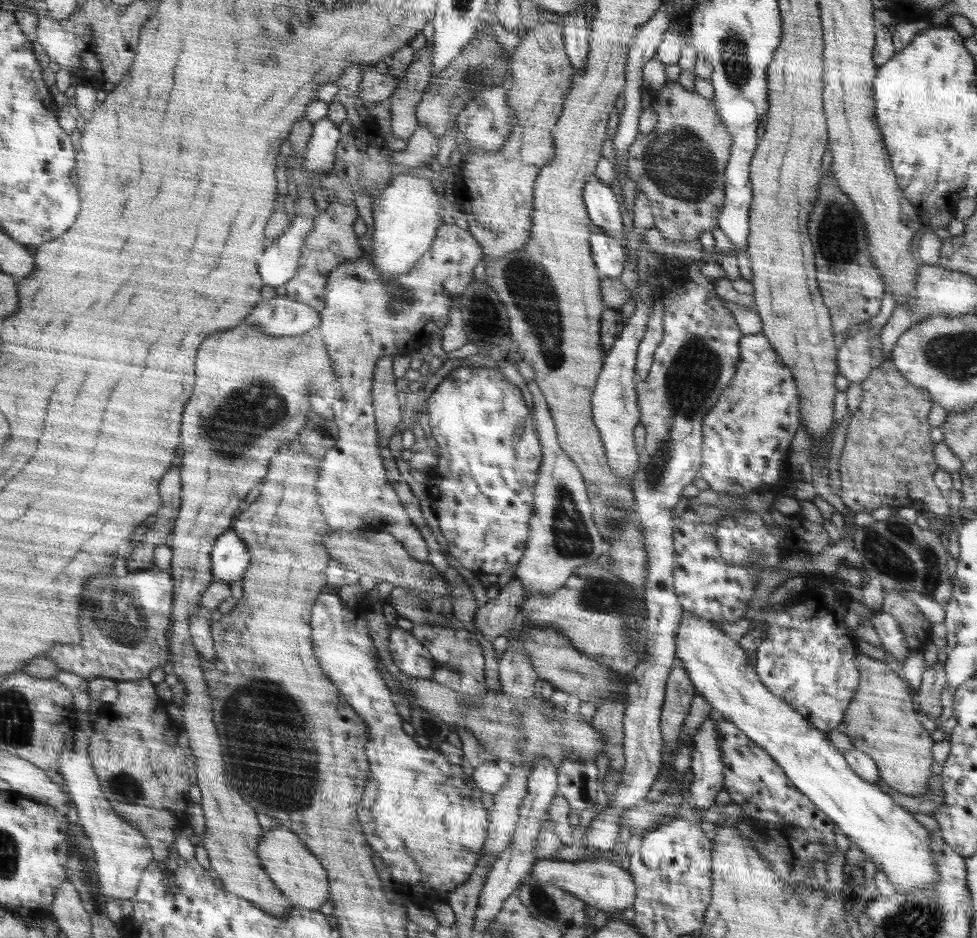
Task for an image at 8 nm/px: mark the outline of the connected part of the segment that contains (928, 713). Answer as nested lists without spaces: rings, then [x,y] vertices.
[[[927,667],[926,674],[924,674],[921,685],[918,687],[916,698],[919,700],[920,712],[930,722],[940,717],[942,713],[940,702],[942,682],[944,682],[942,672],[936,668],[930,670],[930,667]]]

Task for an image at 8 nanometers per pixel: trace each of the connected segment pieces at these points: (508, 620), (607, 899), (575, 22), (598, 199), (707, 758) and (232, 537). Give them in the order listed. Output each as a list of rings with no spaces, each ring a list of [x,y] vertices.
[[[512,579],[497,594],[476,610],[474,628],[491,643],[500,635],[514,629],[518,621],[517,606],[525,600],[526,592],[520,579]]]
[[[608,858],[601,859],[598,861],[566,861],[563,859],[541,859],[539,862],[534,864],[534,868],[527,874],[522,880],[520,886],[524,885],[527,880],[539,880],[539,882],[549,882],[555,884],[560,888],[563,888],[568,894],[583,900],[586,906],[596,907],[599,910],[604,910],[610,913],[612,916],[617,910],[625,909],[633,905],[634,899],[636,898],[635,884],[632,875],[628,869],[624,869],[616,861]]]
[[[574,9],[563,15],[567,55],[575,67],[575,72],[583,75],[589,51],[589,33],[585,12],[582,9]]]
[[[594,176],[583,192],[583,200],[586,202],[594,227],[622,242],[625,234],[622,212],[612,188]]]
[[[717,718],[706,719],[693,736],[691,768],[694,774],[689,793],[696,810],[715,804],[717,795],[723,790],[723,757],[719,748]]]
[[[230,529],[218,539],[213,552],[213,561],[217,578],[226,581],[241,580],[251,564],[246,541],[238,532]]]

